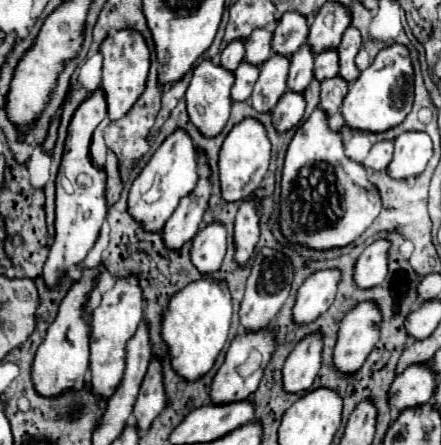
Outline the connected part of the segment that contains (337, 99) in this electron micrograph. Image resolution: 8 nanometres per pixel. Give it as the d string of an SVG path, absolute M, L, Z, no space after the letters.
M334 76L322 82L322 94L320 94L320 106L328 112L328 116L332 116L334 112L338 112L338 108L342 106L344 96L348 94L348 80L344 80L342 76Z

